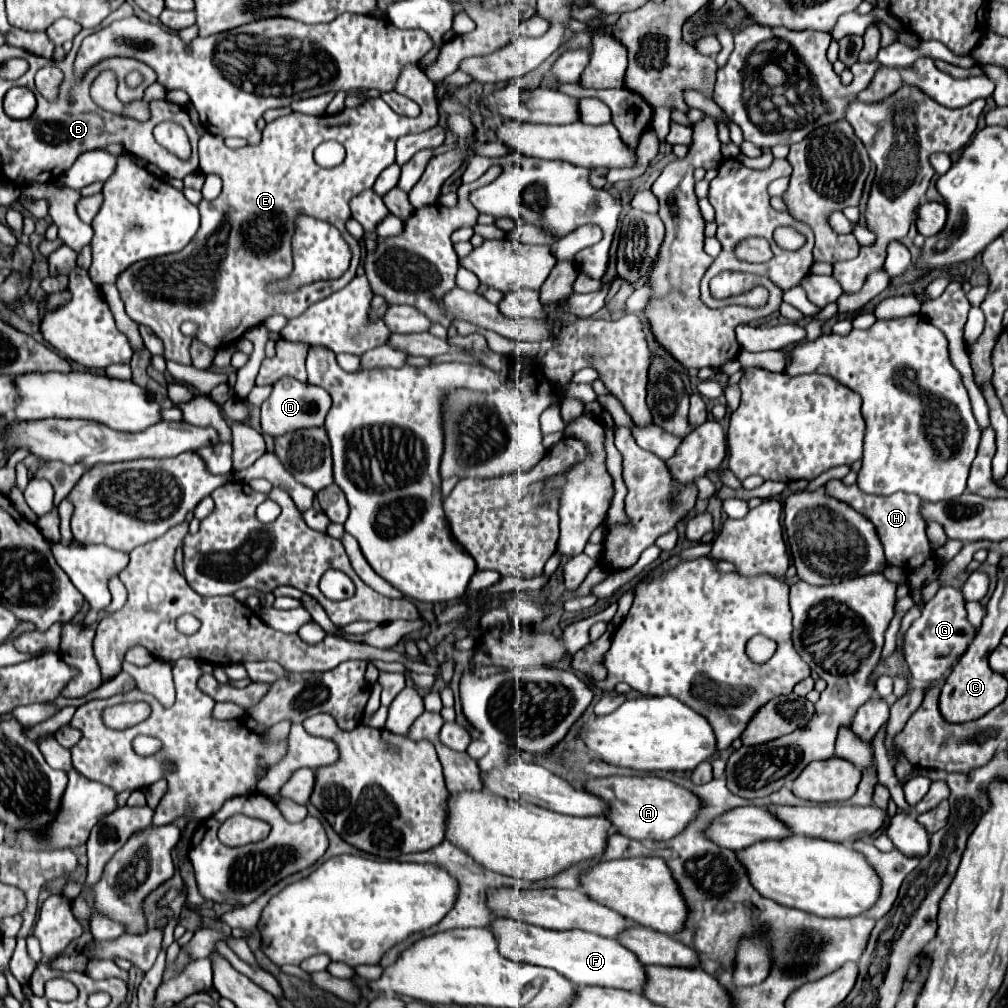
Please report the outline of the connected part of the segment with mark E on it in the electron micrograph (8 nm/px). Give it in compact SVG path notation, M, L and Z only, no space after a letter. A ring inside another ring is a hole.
M410 64L402 70L402 76L398 78L398 84L396 84L396 92L406 92L406 96L422 108L422 114L416 118L400 116L400 114L394 114L392 108L384 100L368 100L360 108L346 108L334 116L330 116L330 114L306 116L306 114L292 112L290 116L276 118L266 124L262 131L262 144L258 144L258 146L244 146L244 148L232 150L224 144L222 136L214 136L208 132L204 136L200 136L200 142L198 142L199 170L204 175L220 176L222 192L212 202L200 202L202 222L200 222L198 234L178 254L166 254L166 256L136 262L116 278L116 288L120 292L120 298L124 300L126 314L134 322L146 324L148 328L152 328L164 340L164 356L168 360L174 360L178 364L190 364L188 348L190 348L192 338L184 336L180 332L180 324L186 320L190 320L198 326L198 330L196 330L198 340L202 340L204 344L210 344L214 348L220 348L222 344L238 340L238 336L242 338L250 326L264 322L268 316L274 316L274 314L282 314L286 318L300 316L310 304L344 288L356 276L362 248L360 248L360 242L356 238L352 238L344 226L346 220L350 218L350 206L348 206L350 198L354 198L358 192L364 192L366 188L372 188L376 178L380 176L380 172L384 168L388 168L390 164L394 164L396 140L400 136L420 134L438 124L438 104L434 98L434 84L428 80L428 76L424 72L418 70L418 66ZM326 140L336 140L346 148L344 162L334 168L322 168L312 158L314 148ZM298 214L312 214L314 218L330 222L340 230L340 234L346 238L350 252L352 252L350 268L346 270L346 276L338 278L338 280L318 280L318 282L310 282L294 292L270 294L268 284L272 284L280 278L288 278L292 274L294 264L292 264L290 240L294 234L294 220Z

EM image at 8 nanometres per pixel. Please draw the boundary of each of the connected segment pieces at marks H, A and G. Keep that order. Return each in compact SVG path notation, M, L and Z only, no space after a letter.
M830 480L826 484L826 496L852 506L856 512L864 514L874 524L874 528L882 540L888 564L905 567L912 571L914 568L922 566L930 556L934 556L934 550L930 548L930 542L926 538L926 524L918 516L918 508L922 504L918 496L910 496L910 494L902 494L902 492L892 494L892 496L870 496L870 494L858 492L856 484L844 486L840 480Z
M608 776L590 778L584 790L608 804L604 816L618 834L634 840L668 840L676 836L698 812L700 800L686 788L658 776Z
M942 586L932 600L922 606L922 616L914 620L904 636L904 656L910 674L916 682L942 686L946 672L954 666L956 658L966 652L968 644L974 640L974 628L966 620L964 596L952 586Z

